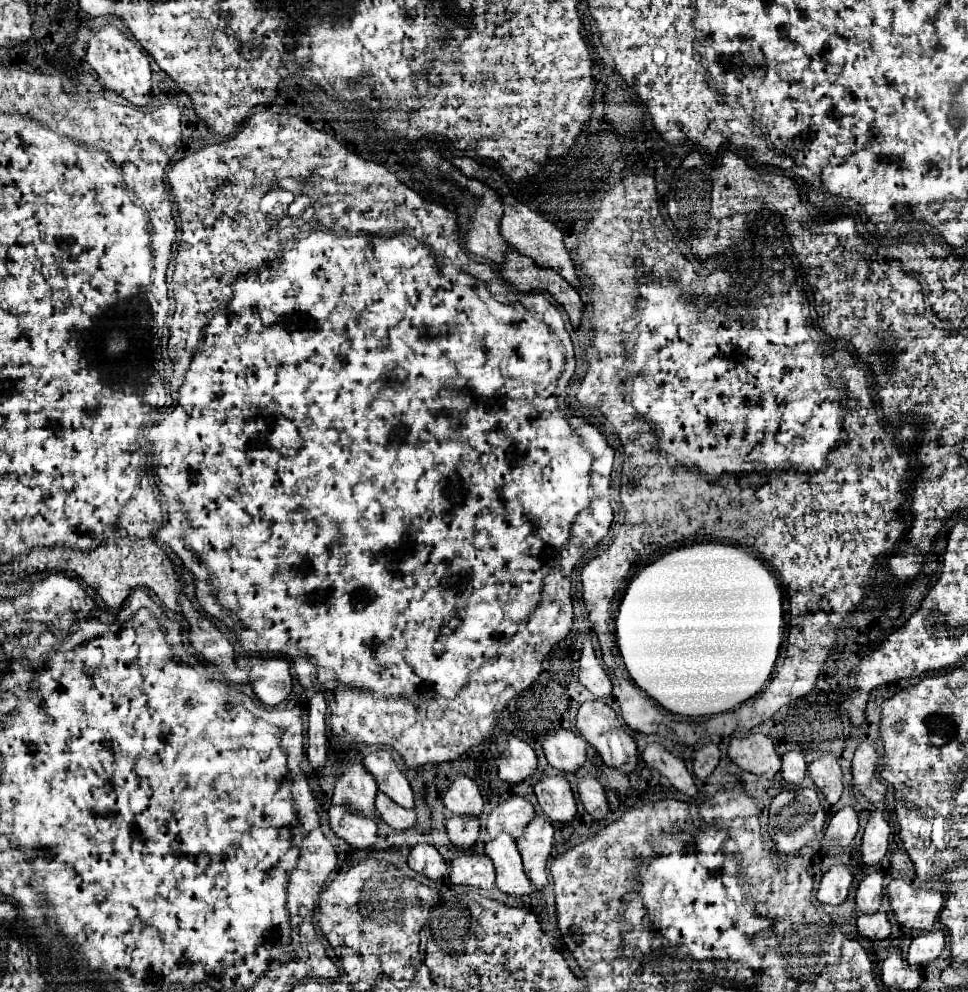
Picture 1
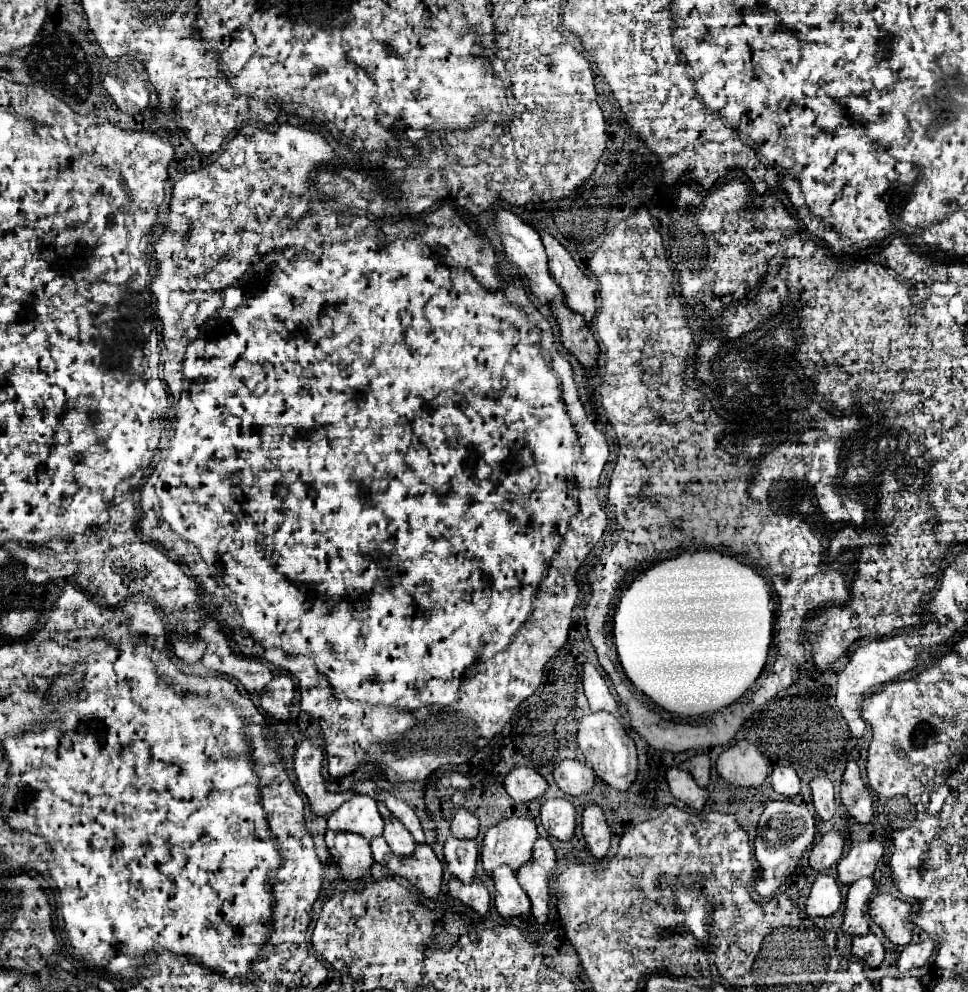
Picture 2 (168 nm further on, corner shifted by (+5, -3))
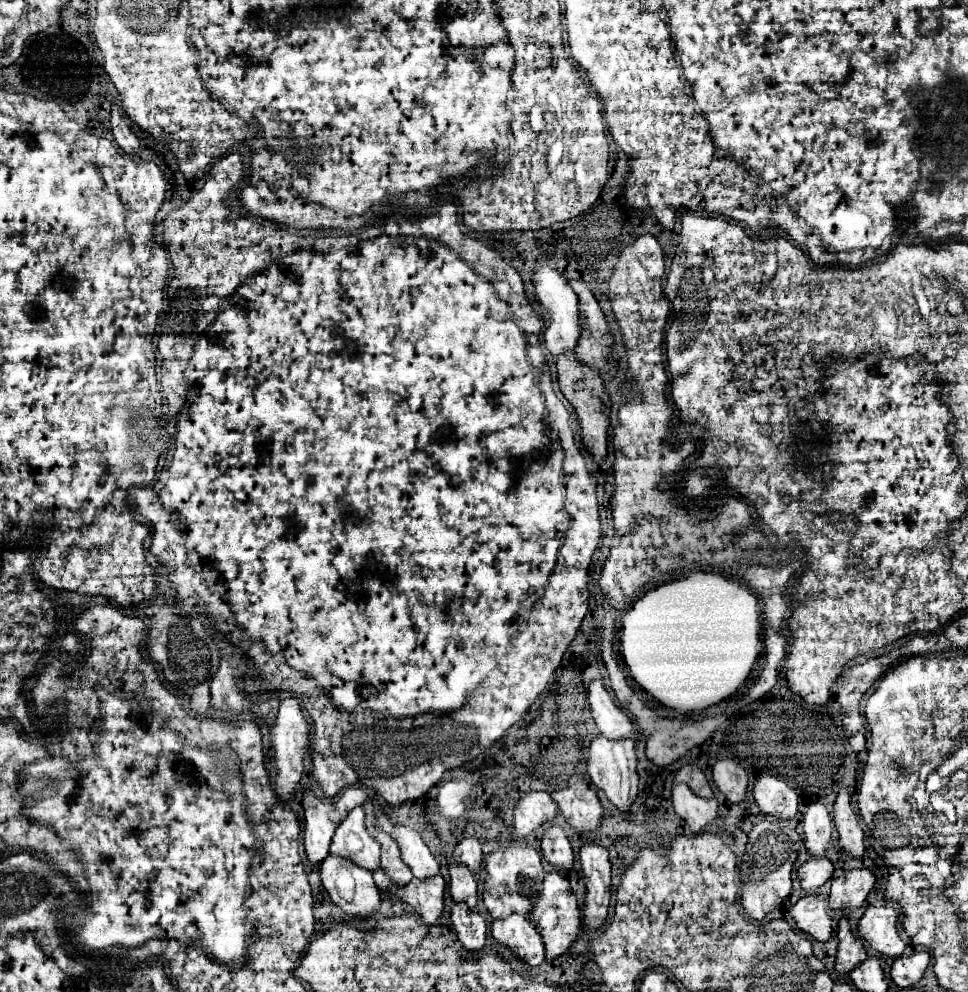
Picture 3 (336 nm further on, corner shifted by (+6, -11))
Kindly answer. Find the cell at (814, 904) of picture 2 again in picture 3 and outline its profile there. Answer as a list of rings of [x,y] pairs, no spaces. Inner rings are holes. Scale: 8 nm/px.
[[[821,894],[803,896],[791,910],[797,928],[811,934],[815,940],[829,940],[833,934],[833,920],[827,912],[827,898]]]

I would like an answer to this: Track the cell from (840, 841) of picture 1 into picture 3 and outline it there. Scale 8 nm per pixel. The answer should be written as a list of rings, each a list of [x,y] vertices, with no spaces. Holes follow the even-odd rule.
[[[809,858],[797,868],[797,880],[805,890],[819,888],[833,876],[833,864],[829,858]]]

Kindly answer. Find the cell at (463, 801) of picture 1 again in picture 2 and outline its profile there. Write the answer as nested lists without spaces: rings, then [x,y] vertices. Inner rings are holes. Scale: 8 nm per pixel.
[[[456,792],[452,802],[456,804],[456,814],[452,820],[452,836],[460,838],[460,840],[476,840],[478,836],[478,818],[474,814],[470,814],[462,804],[464,804],[464,794]]]

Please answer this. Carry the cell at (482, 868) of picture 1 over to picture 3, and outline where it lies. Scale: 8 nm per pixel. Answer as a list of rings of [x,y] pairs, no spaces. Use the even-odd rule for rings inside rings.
[[[453,902],[451,920],[457,930],[457,938],[467,950],[479,950],[485,944],[487,924],[477,910],[471,910],[465,902]]]

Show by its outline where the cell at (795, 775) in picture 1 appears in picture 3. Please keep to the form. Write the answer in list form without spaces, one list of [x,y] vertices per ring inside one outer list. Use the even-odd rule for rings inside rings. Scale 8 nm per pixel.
[[[761,776],[753,786],[753,796],[765,814],[773,814],[777,818],[791,818],[797,814],[799,796],[795,788],[779,776]]]

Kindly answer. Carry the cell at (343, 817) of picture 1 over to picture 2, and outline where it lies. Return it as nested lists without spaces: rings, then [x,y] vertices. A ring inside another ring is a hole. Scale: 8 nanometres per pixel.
[[[326,832],[326,846],[330,850],[332,860],[338,864],[342,878],[348,882],[356,882],[364,878],[364,874],[374,864],[370,842],[358,834],[350,832]]]

